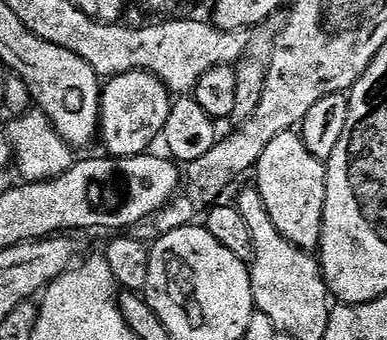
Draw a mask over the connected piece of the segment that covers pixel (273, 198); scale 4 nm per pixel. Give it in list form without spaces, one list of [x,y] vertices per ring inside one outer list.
[[[296,130],[284,131],[275,137],[259,157],[255,186],[275,221],[275,229],[304,251],[316,252],[323,233],[323,209],[327,202],[327,167],[314,157]]]

